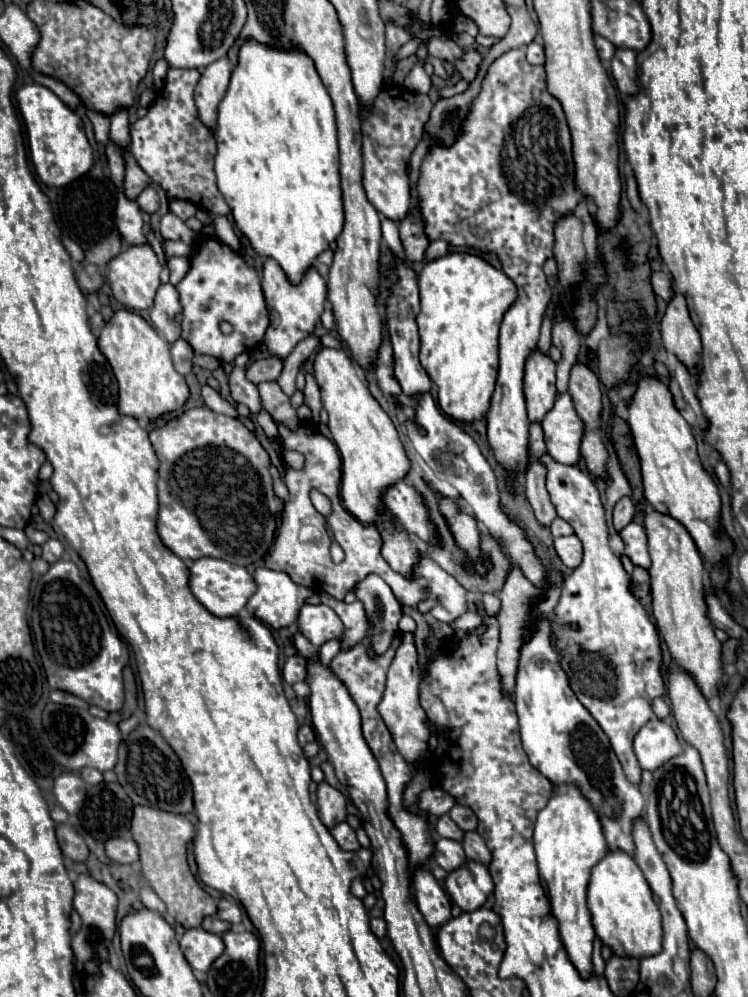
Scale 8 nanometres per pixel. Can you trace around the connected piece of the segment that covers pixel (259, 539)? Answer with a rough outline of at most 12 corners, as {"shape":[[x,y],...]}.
{"shape":[[202,405],[152,429],[158,535],[242,567],[284,501],[238,419]]}

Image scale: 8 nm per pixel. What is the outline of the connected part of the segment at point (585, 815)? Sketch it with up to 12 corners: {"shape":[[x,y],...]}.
{"shape":[[556,787],[534,849],[560,941],[580,977],[594,971],[586,907],[608,849],[592,805]]}

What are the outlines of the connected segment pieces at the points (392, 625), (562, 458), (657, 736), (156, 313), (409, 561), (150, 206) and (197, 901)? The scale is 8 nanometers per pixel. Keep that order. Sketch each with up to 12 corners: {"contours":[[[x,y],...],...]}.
{"contours":[[[368,575],[356,597],[370,619],[372,651],[384,653],[402,609],[392,589]],[[568,393],[542,419],[550,457],[578,465],[584,423]],[[652,717],[634,737],[644,771],[682,753],[674,729]],[[172,283],[156,293],[150,321],[168,341],[180,339],[182,305]],[[342,349],[314,359],[342,455],[342,501],[412,579],[420,547],[382,505],[410,471],[396,427]],[[154,187],[144,189],[138,201],[140,209],[156,213],[160,197]],[[136,805],[140,871],[176,923],[194,929],[216,901],[186,861],[194,825]]]}

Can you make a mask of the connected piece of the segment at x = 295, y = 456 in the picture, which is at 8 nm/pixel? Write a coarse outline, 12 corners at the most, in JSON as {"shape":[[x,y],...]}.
{"shape":[[280,451],[280,459],[292,467],[304,467],[304,455],[298,451]]}

